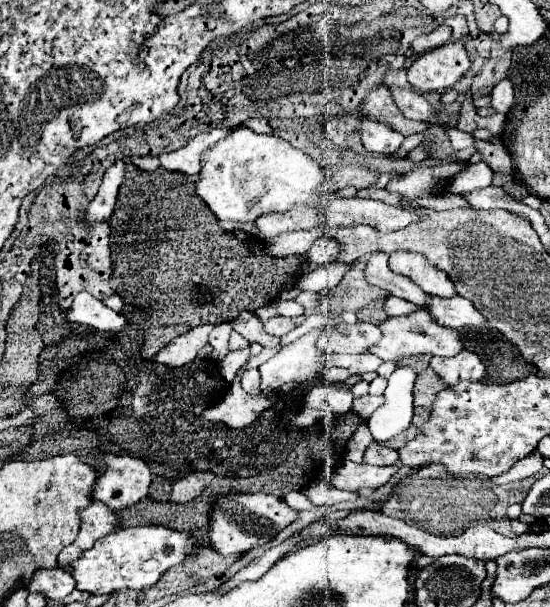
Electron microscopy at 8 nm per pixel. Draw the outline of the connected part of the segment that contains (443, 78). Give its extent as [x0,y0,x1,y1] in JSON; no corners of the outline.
[408,41,470,91]

